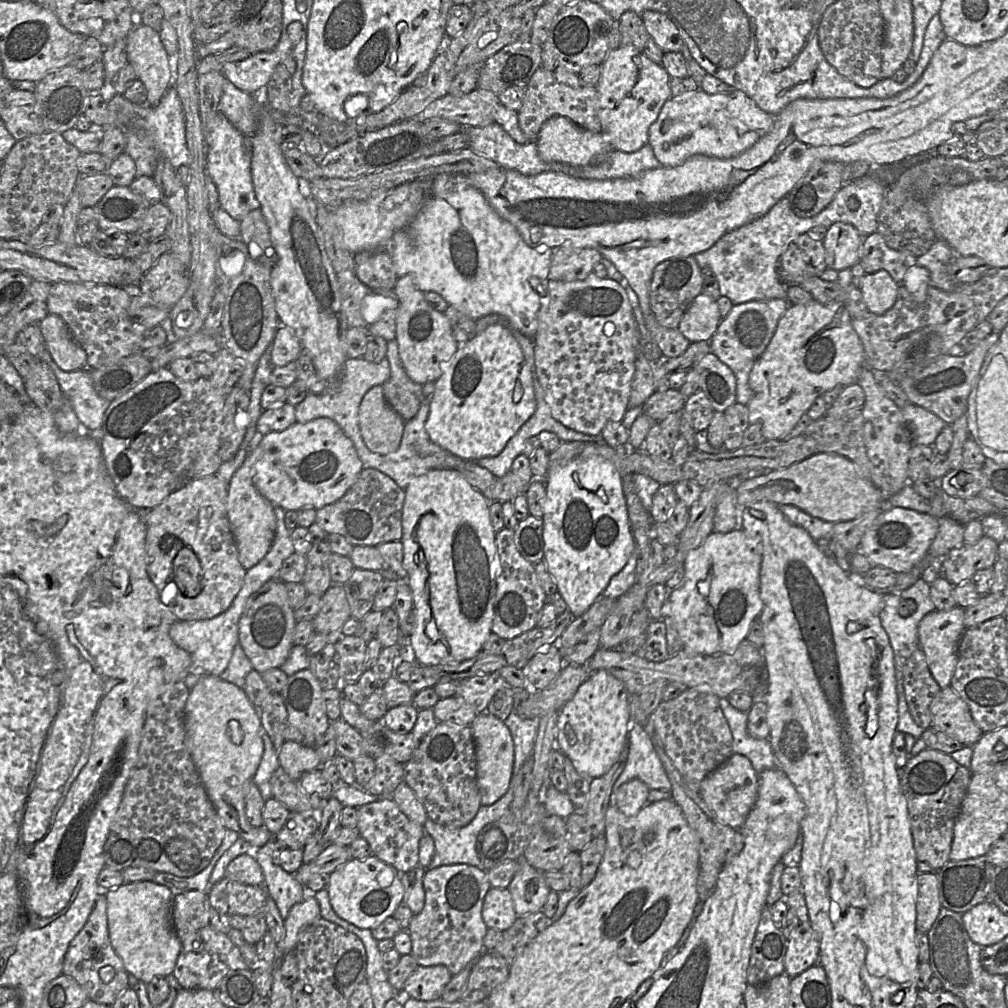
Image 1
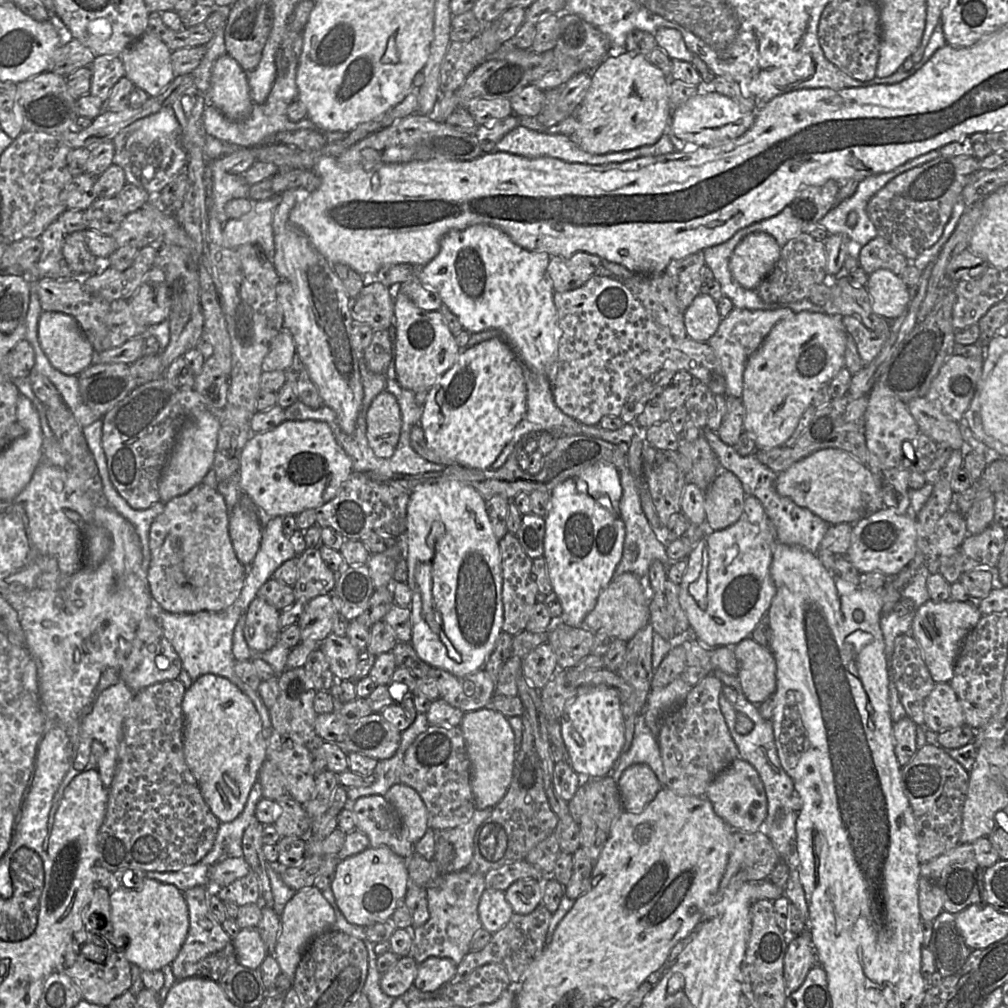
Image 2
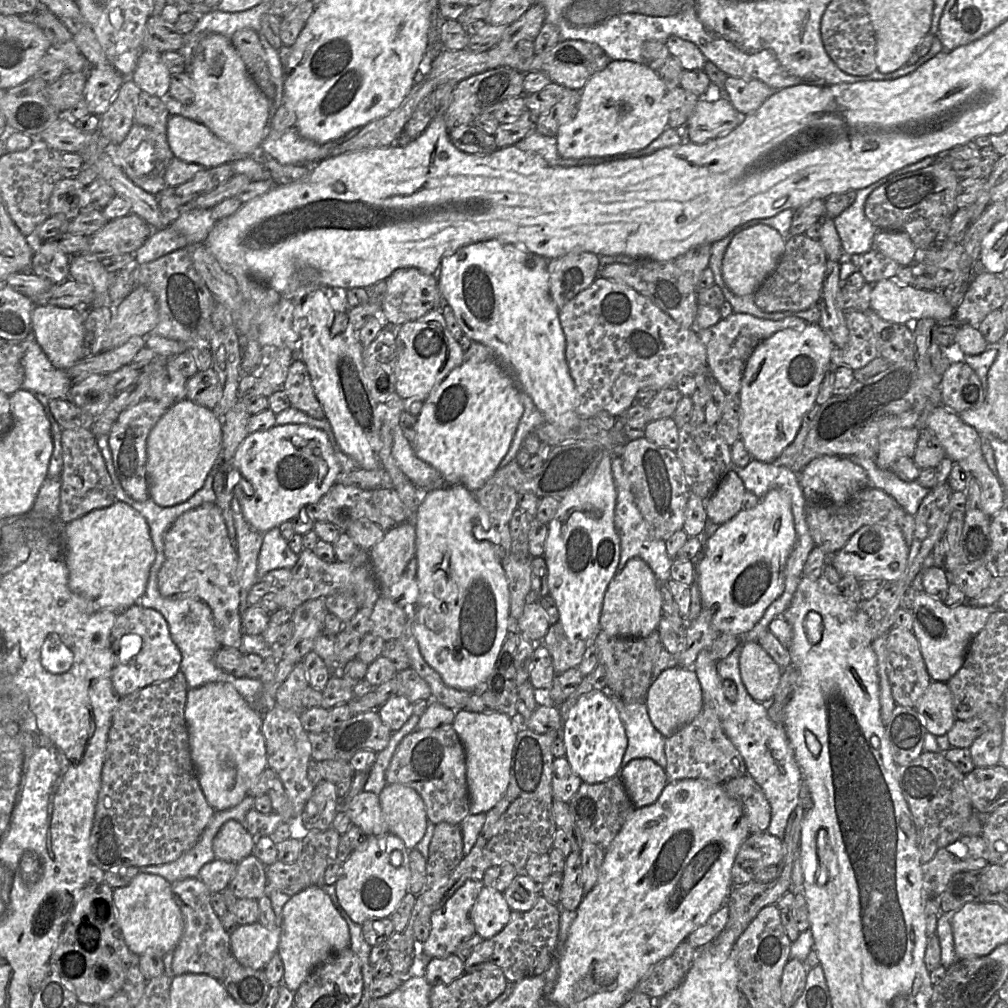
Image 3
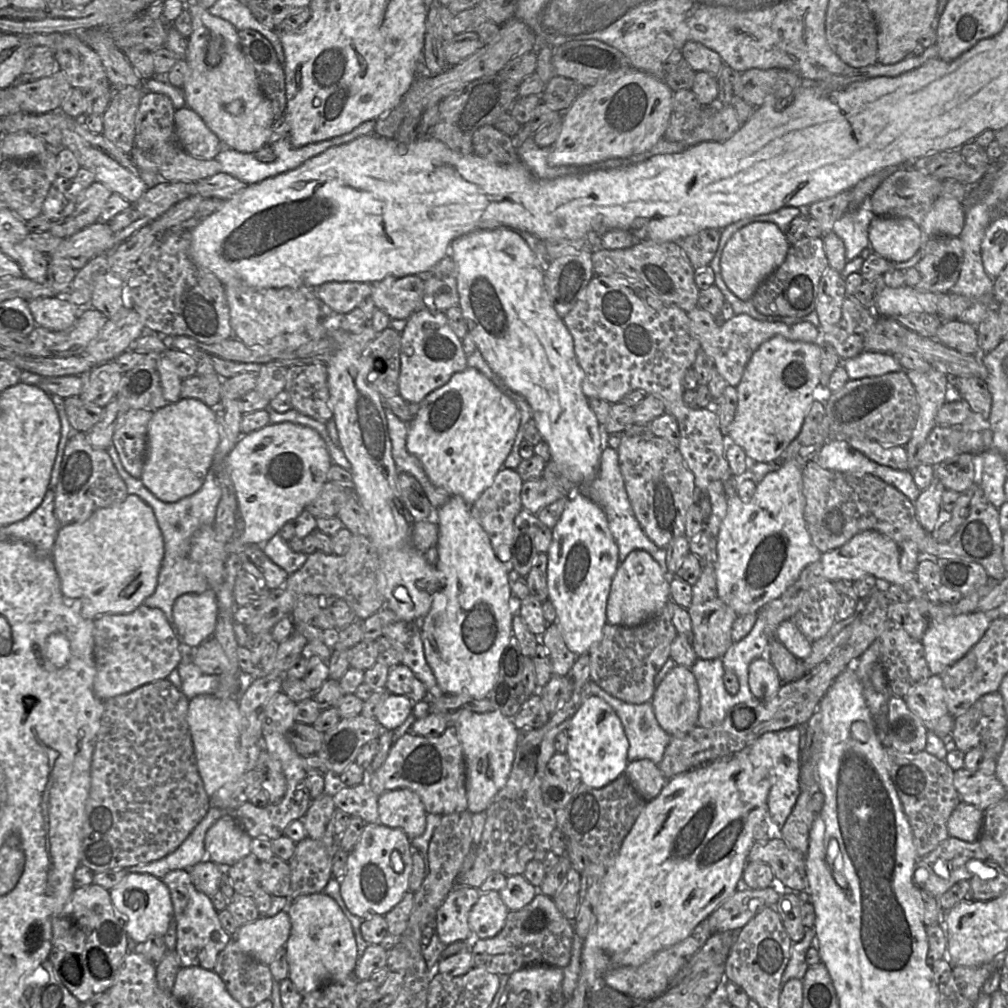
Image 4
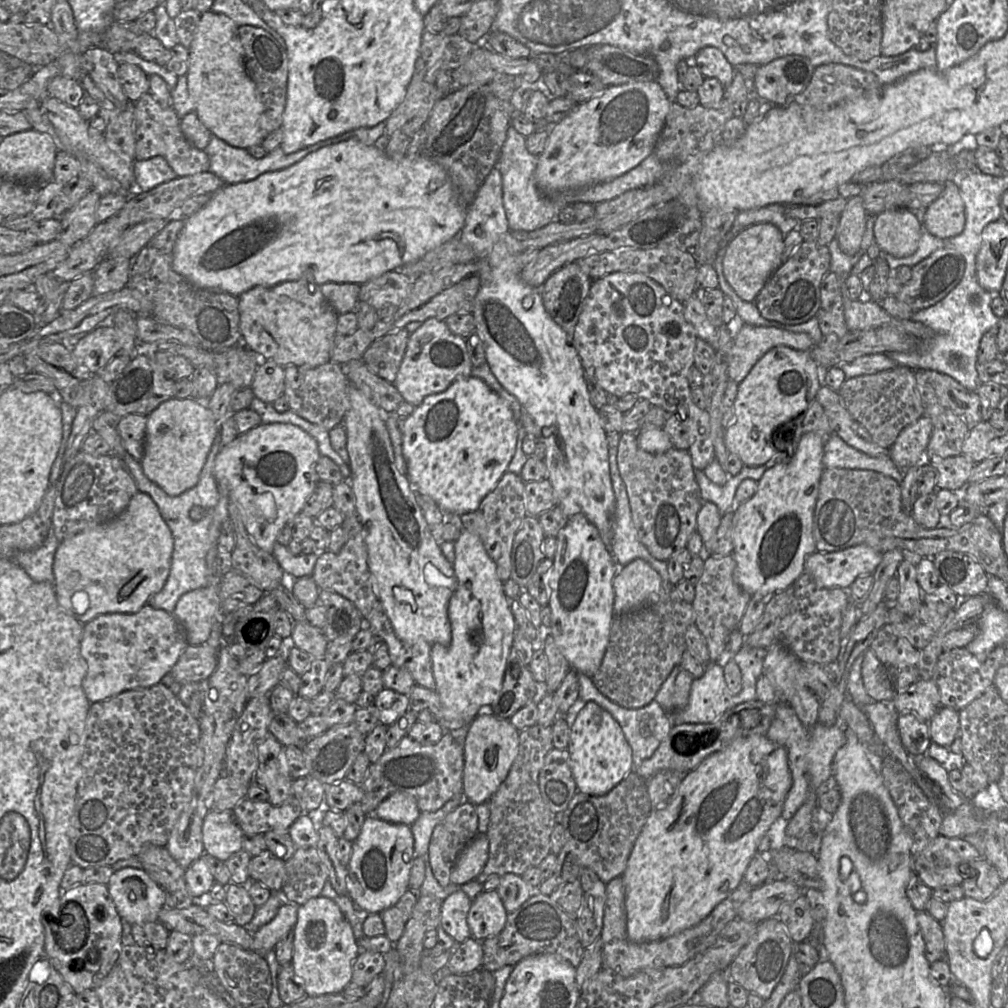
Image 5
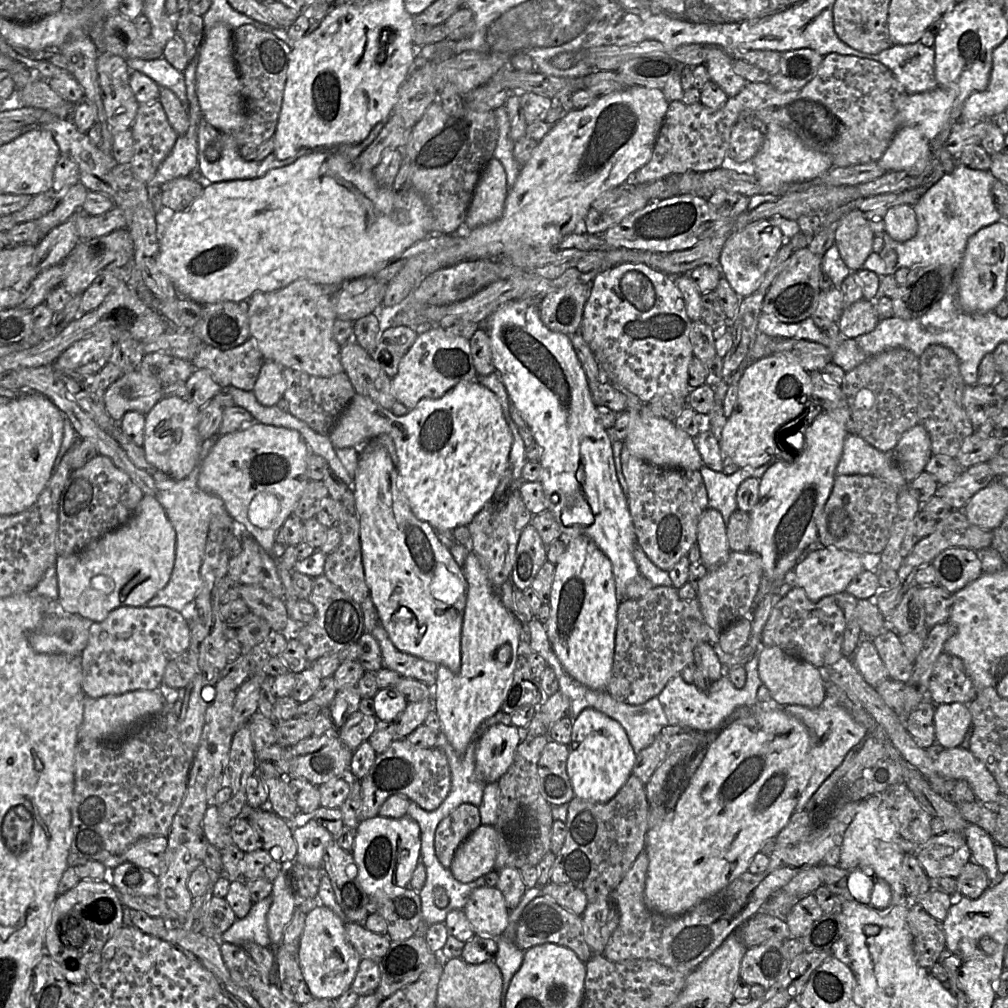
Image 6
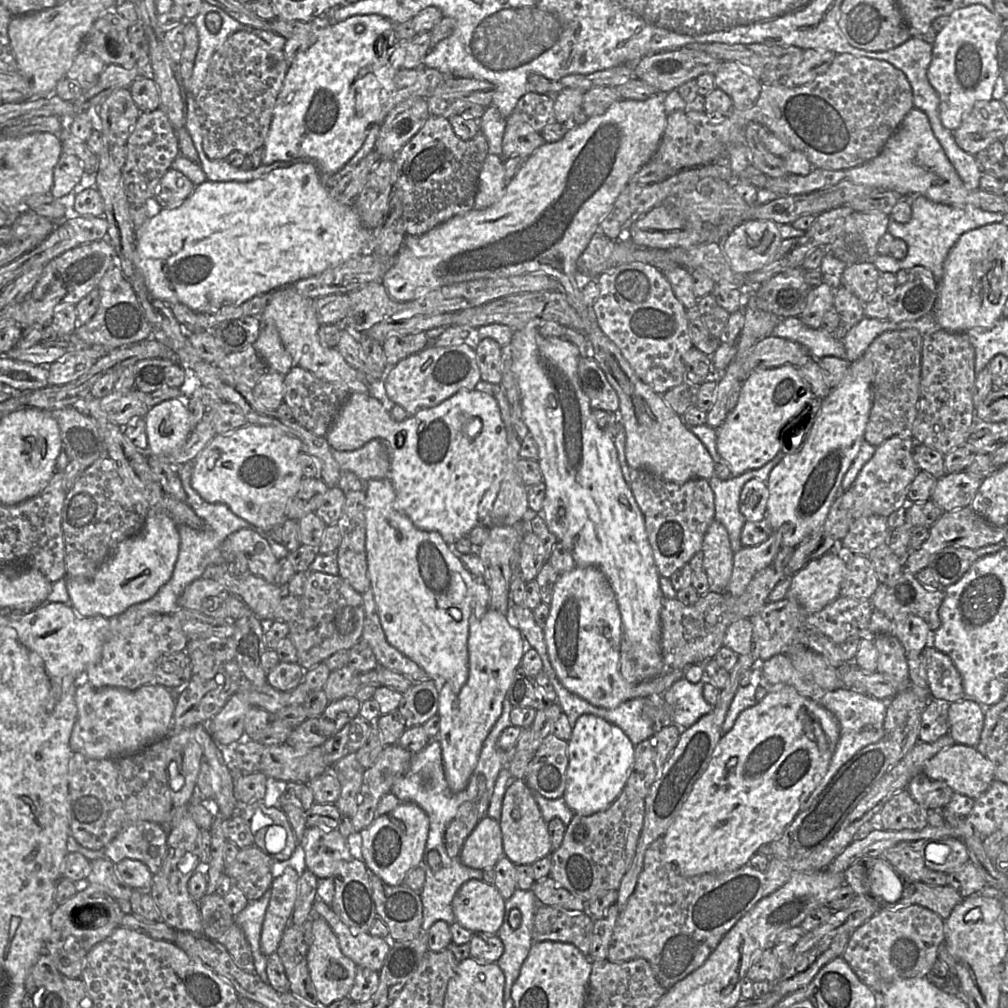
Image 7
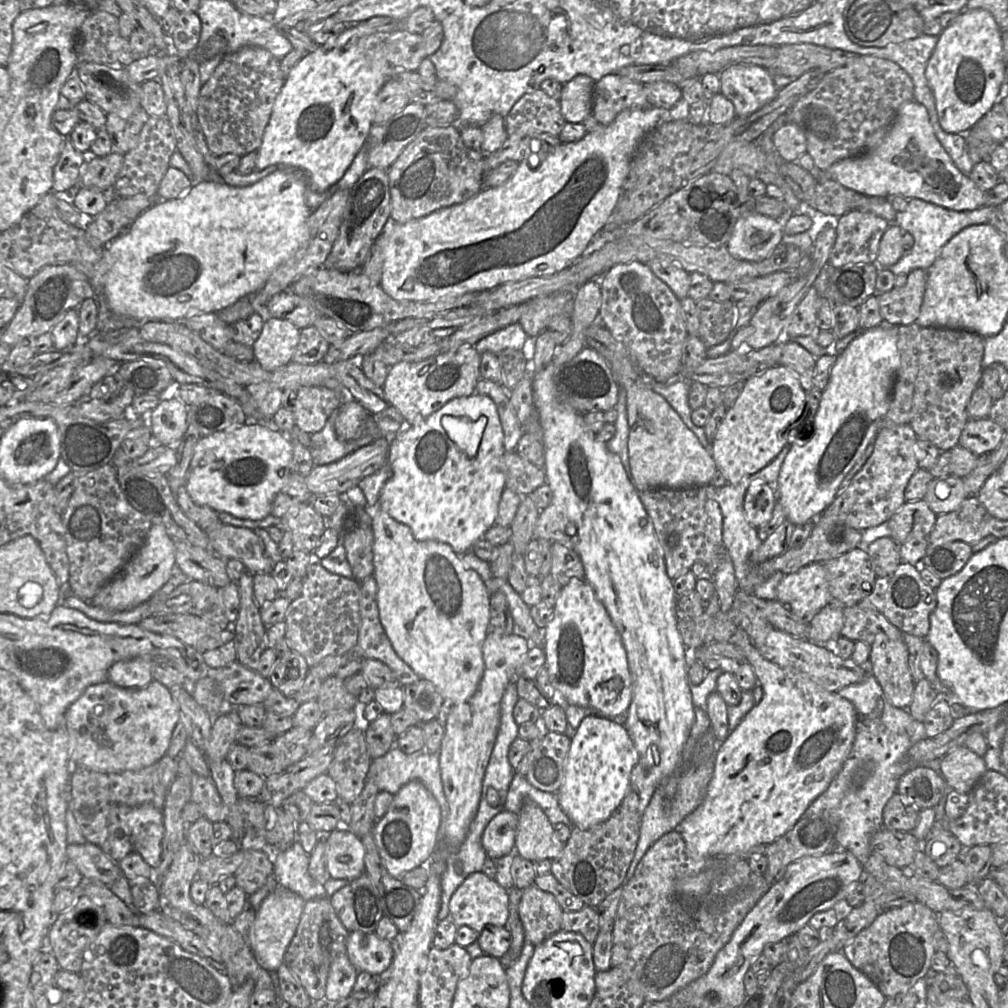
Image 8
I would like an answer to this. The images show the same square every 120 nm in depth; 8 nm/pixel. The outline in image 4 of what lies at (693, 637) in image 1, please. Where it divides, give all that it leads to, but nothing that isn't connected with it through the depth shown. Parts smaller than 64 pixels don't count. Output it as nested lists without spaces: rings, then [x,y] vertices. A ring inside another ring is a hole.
[[[786,462],[780,466],[777,470],[771,471],[765,475],[761,482],[756,486],[756,491],[752,499],[748,503],[741,501],[737,494],[737,488],[740,480],[731,476],[729,479],[724,481],[724,490],[727,497],[727,512],[721,522],[718,535],[716,537],[716,551],[717,560],[715,563],[716,583],[717,592],[721,600],[723,600],[728,606],[730,606],[737,614],[744,615],[749,613],[757,613],[769,601],[779,597],[782,593],[793,584],[799,577],[802,570],[810,563],[814,563],[820,560],[821,552],[814,545],[811,540],[811,536],[807,530],[806,523],[804,520],[804,508],[805,508],[805,497],[803,495],[803,483],[802,483],[802,469],[804,466],[798,462]]]

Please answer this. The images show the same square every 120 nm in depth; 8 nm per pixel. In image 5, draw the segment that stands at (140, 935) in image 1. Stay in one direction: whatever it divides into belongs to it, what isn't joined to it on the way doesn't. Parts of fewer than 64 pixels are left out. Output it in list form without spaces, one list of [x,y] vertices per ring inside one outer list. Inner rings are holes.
[[[127,867],[115,871],[107,887],[121,919],[130,925],[158,921],[160,910],[166,906],[167,893],[143,869]]]

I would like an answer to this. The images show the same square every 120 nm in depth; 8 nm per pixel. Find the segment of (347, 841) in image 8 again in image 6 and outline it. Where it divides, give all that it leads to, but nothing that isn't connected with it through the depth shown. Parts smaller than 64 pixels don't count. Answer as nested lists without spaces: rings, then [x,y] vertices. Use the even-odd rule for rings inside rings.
[[[314,820],[292,831],[297,845],[295,862],[311,868],[321,868],[323,856],[333,836]]]

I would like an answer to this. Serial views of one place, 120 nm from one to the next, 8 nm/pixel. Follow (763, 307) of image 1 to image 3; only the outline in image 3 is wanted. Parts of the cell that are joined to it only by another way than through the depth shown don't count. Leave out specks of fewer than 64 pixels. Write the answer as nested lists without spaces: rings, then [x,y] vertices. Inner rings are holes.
[[[733,312],[727,318],[721,318],[715,325],[696,331],[706,348],[707,366],[715,380],[726,393],[738,394],[746,362],[754,348],[779,330],[787,328],[803,329],[806,325],[805,320],[795,316],[781,320],[768,320],[747,313]]]

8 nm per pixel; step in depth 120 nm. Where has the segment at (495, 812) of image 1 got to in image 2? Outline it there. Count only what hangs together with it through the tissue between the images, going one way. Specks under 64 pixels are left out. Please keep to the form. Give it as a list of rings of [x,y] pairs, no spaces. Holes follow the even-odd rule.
[[[493,808],[476,809],[468,823],[452,829],[434,830],[435,844],[437,844],[437,837],[443,838],[453,845],[455,851],[454,859],[444,873],[464,870],[470,864],[474,854],[475,833],[479,826],[490,817],[492,810]]]

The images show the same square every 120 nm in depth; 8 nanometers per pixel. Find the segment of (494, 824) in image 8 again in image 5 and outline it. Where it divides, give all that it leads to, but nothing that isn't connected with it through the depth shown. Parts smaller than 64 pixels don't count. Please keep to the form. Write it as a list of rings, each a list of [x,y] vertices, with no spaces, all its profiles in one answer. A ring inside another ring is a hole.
[[[477,833],[460,853],[450,875],[452,884],[464,885],[477,879],[489,857],[487,834]]]

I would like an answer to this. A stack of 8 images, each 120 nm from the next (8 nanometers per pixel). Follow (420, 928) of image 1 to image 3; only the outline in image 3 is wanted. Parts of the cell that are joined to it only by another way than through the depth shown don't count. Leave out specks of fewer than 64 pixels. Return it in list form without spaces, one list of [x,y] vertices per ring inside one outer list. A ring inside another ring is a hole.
[[[468,880],[430,917],[431,930],[428,939],[422,943],[423,953],[432,958],[446,957],[455,954],[461,943],[476,934],[470,912],[480,891],[484,887],[482,881]]]

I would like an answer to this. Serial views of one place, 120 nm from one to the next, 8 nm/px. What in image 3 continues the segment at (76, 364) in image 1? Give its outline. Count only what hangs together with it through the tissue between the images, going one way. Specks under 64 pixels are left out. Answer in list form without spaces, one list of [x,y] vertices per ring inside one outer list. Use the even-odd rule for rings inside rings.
[[[35,304],[32,309],[32,333],[50,363],[58,370],[66,371],[84,357],[83,314],[79,308]]]

